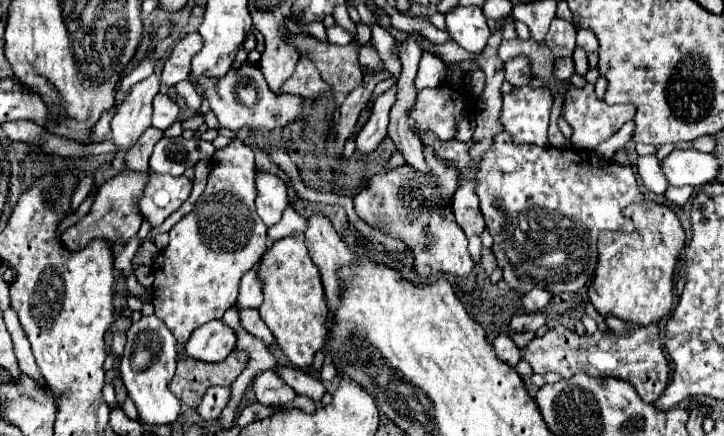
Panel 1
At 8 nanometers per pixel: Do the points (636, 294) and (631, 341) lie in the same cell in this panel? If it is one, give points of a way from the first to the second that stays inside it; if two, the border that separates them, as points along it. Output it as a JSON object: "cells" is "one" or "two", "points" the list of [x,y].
{"cells":"two","points":[[627,322],[631,322],[632,324],[642,326],[647,326],[651,323],[656,323]]}

